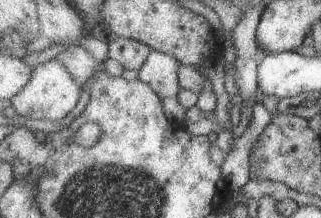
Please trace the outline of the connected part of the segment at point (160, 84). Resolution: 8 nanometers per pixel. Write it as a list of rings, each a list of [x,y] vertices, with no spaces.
[[[155,51],[139,70],[139,79],[151,84],[162,100],[177,97],[182,90],[178,76],[180,64],[175,56]]]

